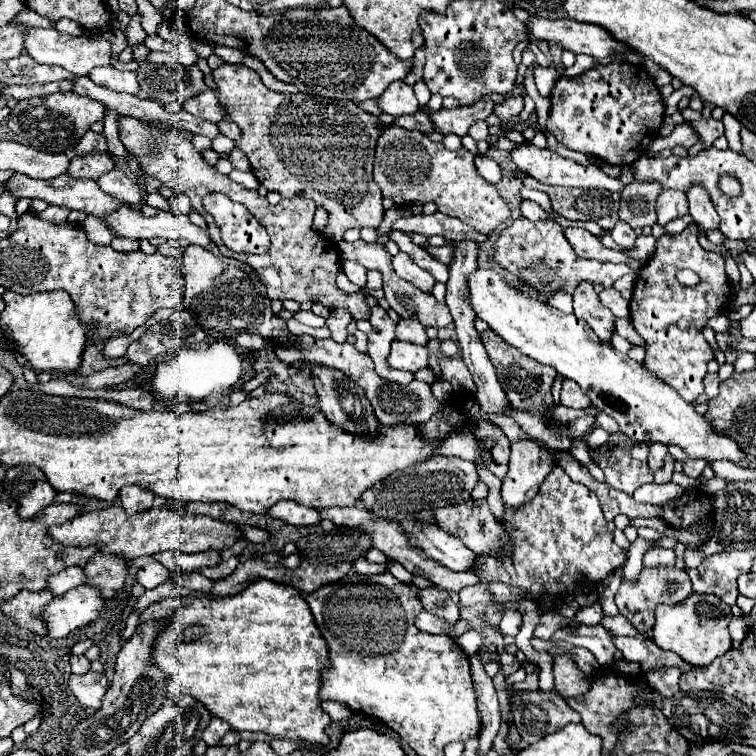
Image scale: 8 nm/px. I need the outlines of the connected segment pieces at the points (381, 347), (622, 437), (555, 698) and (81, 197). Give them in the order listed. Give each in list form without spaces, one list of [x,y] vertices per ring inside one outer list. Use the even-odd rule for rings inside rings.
[[[380,306],[372,308],[370,310],[370,324],[372,324],[372,328],[370,328],[370,332],[366,332],[366,336],[368,337],[367,353],[372,358],[372,362],[374,362],[376,374],[380,378],[396,382],[396,384],[408,384],[408,382],[412,382],[414,376],[410,372],[406,372],[406,370],[394,370],[394,368],[388,366],[388,351],[390,351],[391,343],[395,339],[396,324],[390,320],[390,316],[386,314],[386,310],[382,310]]]
[[[612,434],[598,454],[590,454],[600,460],[598,466],[604,470],[606,484],[620,492],[634,494],[636,488],[654,480],[654,474],[646,462],[648,446],[630,440],[626,434]]]
[[[544,690],[512,694],[512,716],[518,734],[528,744],[562,730],[566,724],[580,722],[578,712],[560,694]]]
[[[14,174],[10,180],[4,182],[4,186],[6,186],[6,192],[14,194],[16,198],[40,198],[48,204],[64,206],[68,210],[82,210],[86,214],[96,214],[96,216],[98,216],[98,212],[110,212],[110,208],[118,208],[118,204],[122,204],[120,200],[106,196],[94,180],[70,180],[66,174],[56,176],[56,178],[48,178],[48,180],[36,180],[30,176]]]

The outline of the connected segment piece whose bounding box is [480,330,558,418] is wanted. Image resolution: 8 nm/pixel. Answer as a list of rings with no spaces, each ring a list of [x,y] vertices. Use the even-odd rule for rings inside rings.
[[[490,330],[482,332],[480,340],[488,352],[488,358],[492,360],[492,364],[496,368],[496,376],[502,384],[502,390],[506,392],[506,396],[510,400],[510,406],[516,406],[538,418],[544,418],[544,412],[548,412],[554,406],[550,388],[552,388],[552,382],[558,372],[554,372],[554,368],[546,368],[544,364],[538,364],[536,360],[530,360],[528,356],[522,356],[522,352],[518,352],[514,346],[506,344],[500,336],[494,336]]]

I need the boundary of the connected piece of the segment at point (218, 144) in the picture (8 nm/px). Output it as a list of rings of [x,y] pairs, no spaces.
[[[220,134],[214,142],[212,142],[212,150],[216,150],[218,154],[230,154],[232,152],[232,148],[234,148],[234,140],[230,140],[228,136],[224,136],[224,134]]]

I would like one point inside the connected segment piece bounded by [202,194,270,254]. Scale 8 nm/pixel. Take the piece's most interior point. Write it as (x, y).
(240, 232)

